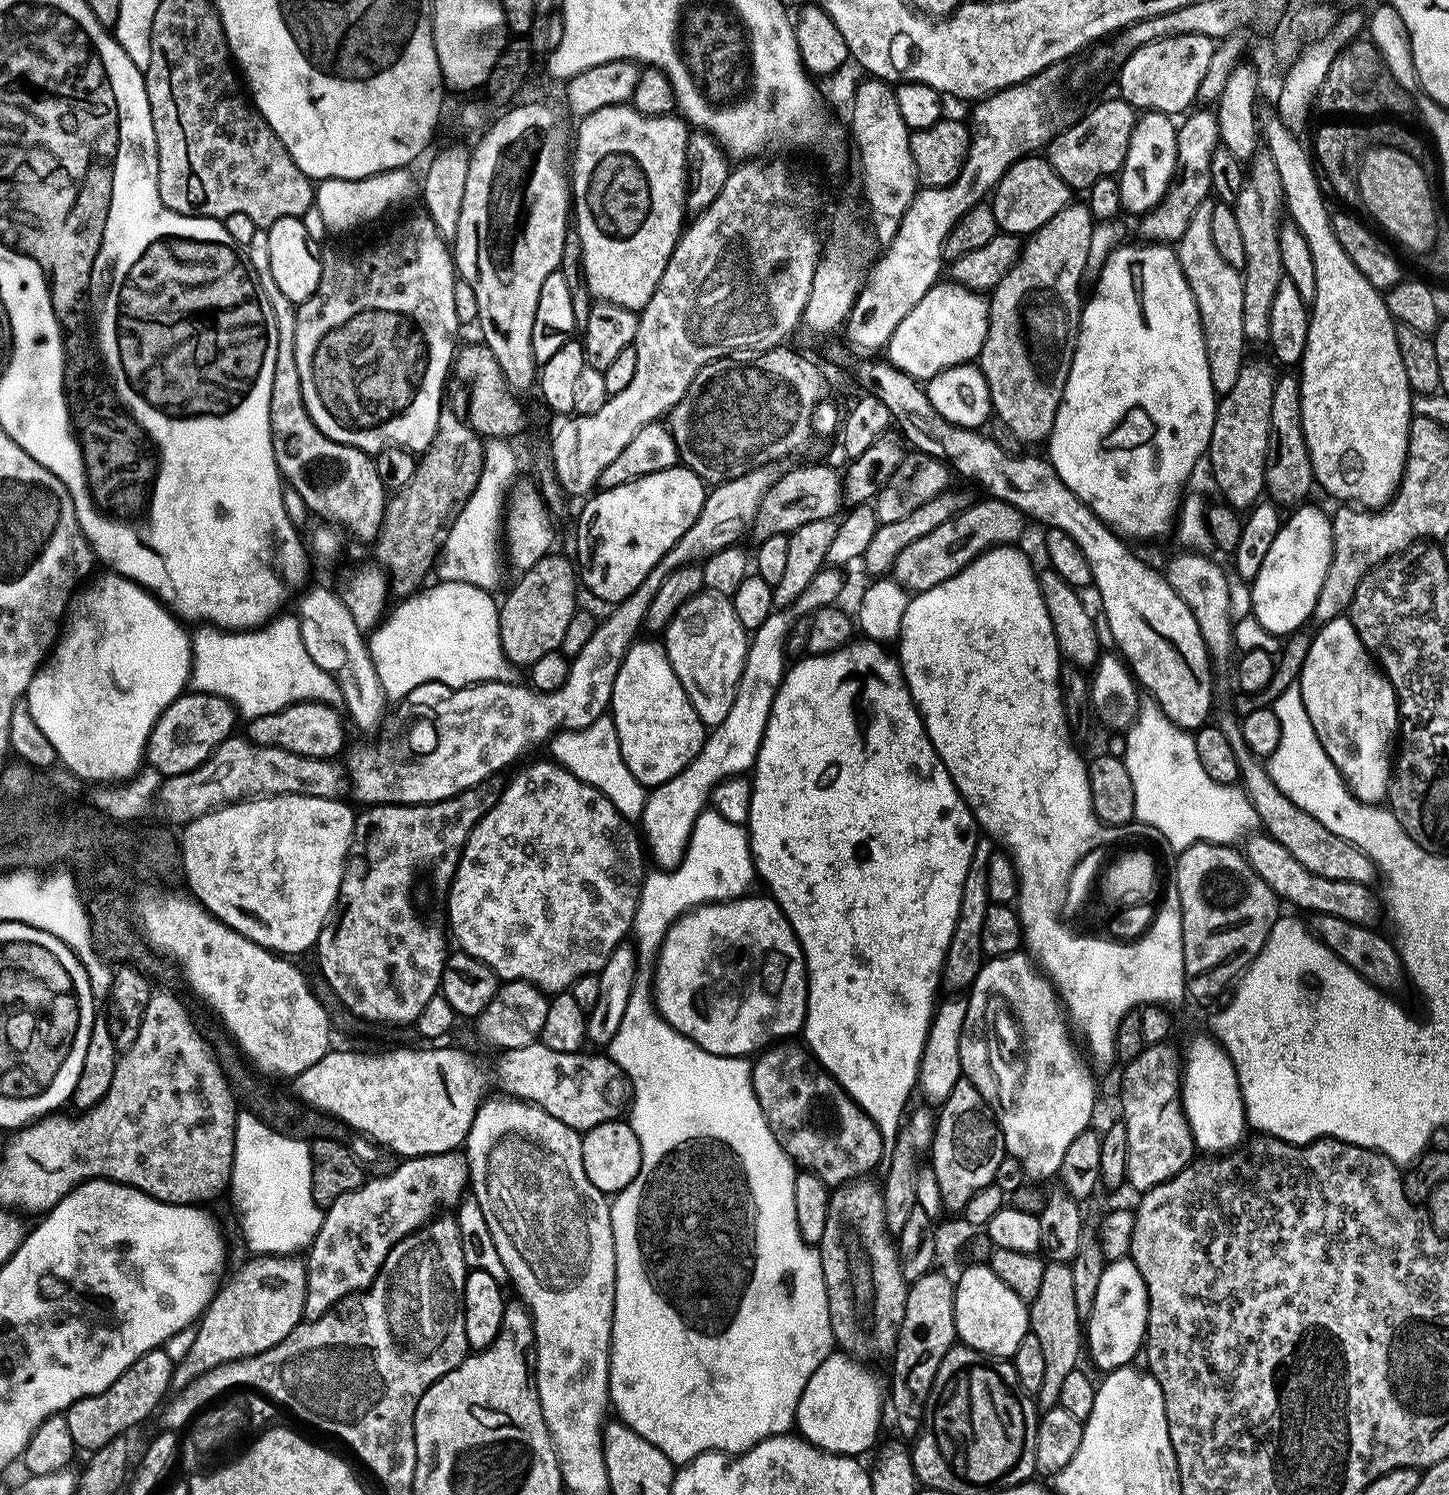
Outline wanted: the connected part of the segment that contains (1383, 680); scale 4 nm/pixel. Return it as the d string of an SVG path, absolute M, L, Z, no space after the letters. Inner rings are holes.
M1342 615L1315 629L1316 634L1311 637L1312 645L1306 654L1306 662L1298 668L1300 672L1298 683L1304 709L1308 712L1310 722L1326 754L1332 759L1334 766L1340 769L1348 789L1363 804L1380 806L1387 801L1388 785L1392 783L1394 775L1392 743L1396 740L1396 728L1398 732L1401 727L1402 713L1396 687L1388 681L1388 677L1378 667L1369 645L1362 642L1360 633L1356 631L1355 623L1348 619L1347 615Z

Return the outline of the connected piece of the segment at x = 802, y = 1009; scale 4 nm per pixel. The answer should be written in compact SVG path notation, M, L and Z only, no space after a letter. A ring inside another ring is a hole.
M745 894L739 898L701 904L685 912L669 926L654 961L656 981L651 981L650 988L654 993L654 1007L659 1012L661 1019L665 1020L674 1031L680 1032L686 1038L693 1040L698 1048L715 1056L748 1058L761 1050L767 1049L773 1042L795 1037L792 1035L795 1032L797 1035L803 1029L804 1019L808 1013L808 970L804 966L804 951L800 949L798 938L786 918L786 914L776 905L775 900L767 895L764 895L765 897L752 895Z

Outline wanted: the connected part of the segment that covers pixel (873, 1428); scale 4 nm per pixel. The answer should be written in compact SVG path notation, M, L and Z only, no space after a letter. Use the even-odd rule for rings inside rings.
M848 1354L829 1355L814 1370L798 1402L795 1427L805 1440L837 1452L840 1456L863 1457L863 1452L876 1440L880 1428L880 1384Z

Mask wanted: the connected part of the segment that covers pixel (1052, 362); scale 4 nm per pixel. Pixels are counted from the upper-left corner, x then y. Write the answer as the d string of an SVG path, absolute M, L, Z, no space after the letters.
M1069 202L1065 208L1058 210L1058 214L1054 214L1054 218L1050 218L1050 222L1031 233L1020 259L990 292L988 333L978 357L978 367L988 383L993 413L997 417L1000 415L1001 422L1028 444L1047 441L1052 434L1052 423L1064 397L1066 378L1080 331L1080 280L1085 279L1086 254L1090 254L1094 221L1087 203L1076 203Z

